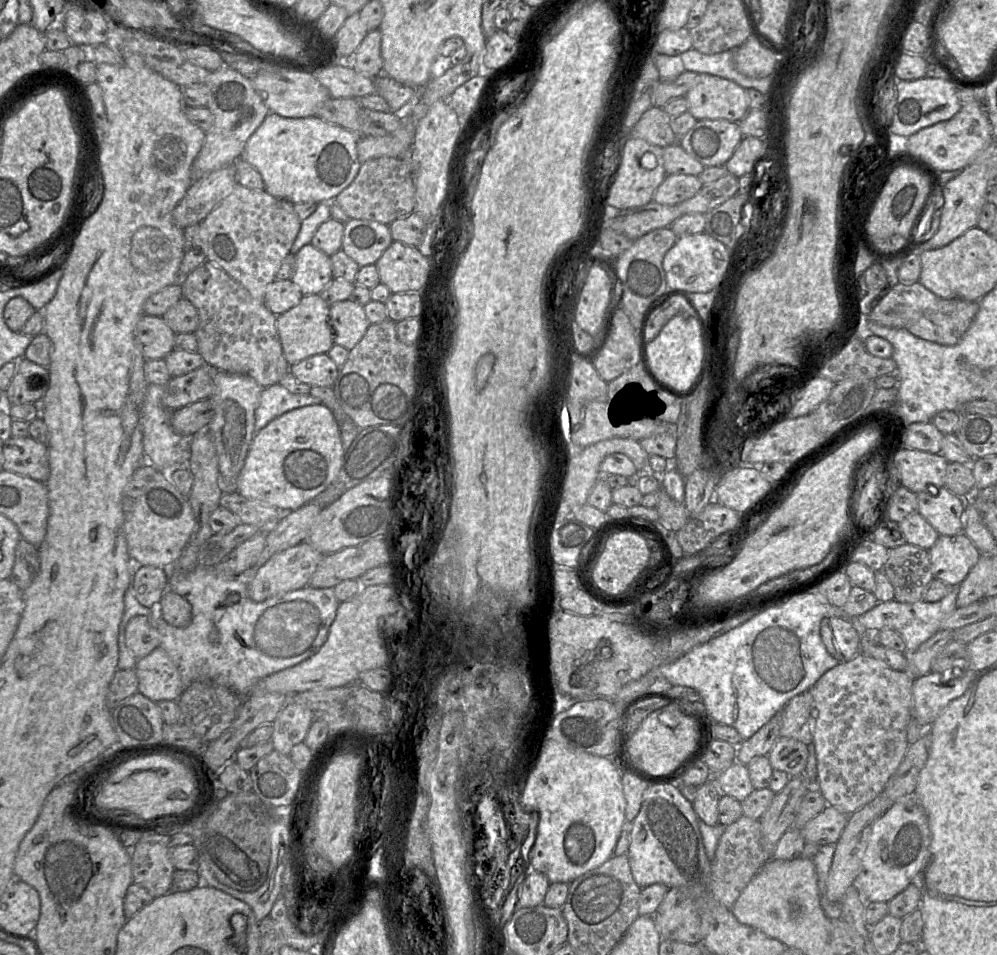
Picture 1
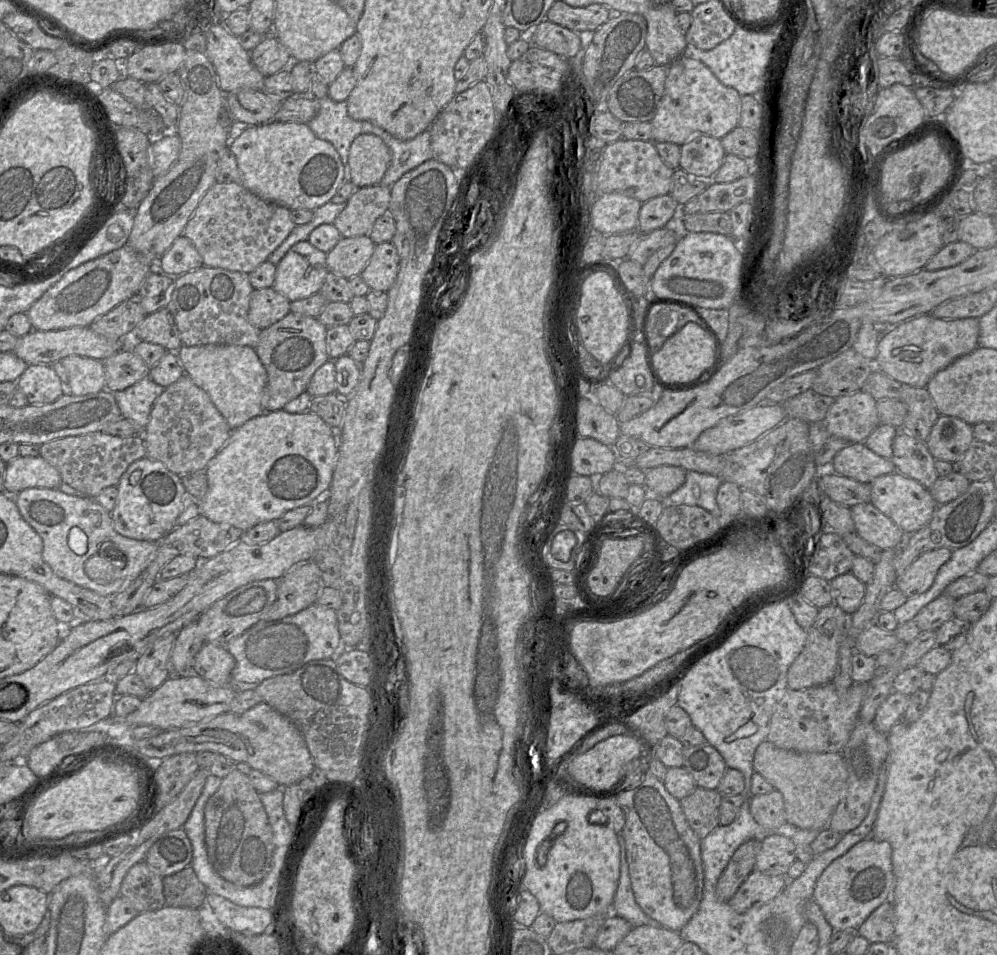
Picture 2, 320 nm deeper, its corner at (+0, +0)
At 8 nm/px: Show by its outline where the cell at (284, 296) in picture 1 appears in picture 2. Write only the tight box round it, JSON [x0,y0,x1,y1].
[248,288,290,330]

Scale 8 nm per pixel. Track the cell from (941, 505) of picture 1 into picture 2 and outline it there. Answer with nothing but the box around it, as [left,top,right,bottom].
[870,470,938,535]

